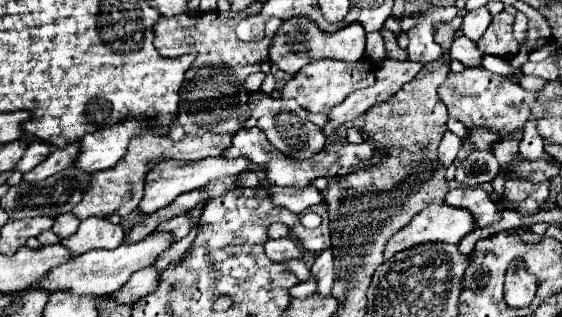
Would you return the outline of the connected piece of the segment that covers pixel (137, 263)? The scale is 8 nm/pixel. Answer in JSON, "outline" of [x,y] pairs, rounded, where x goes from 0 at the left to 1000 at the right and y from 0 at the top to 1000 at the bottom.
{"outline":[[[270,729],[253,760],[221,760],[217,773],[210,773],[206,785],[196,785],[196,792],[192,785],[164,785],[149,804],[139,804],[125,830],[103,836],[78,880],[78,899],[68,899],[68,905],[85,912],[85,918],[121,912],[139,931],[171,931],[171,937],[199,931],[231,880],[235,861],[260,849],[260,842],[270,842],[278,830],[278,811],[288,792],[295,792],[299,779],[306,779],[306,767],[310,767],[310,748],[302,729]]]}

